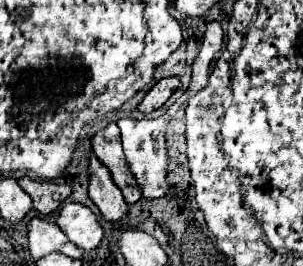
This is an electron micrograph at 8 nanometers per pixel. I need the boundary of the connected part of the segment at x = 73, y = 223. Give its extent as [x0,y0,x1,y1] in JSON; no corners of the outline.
[54,201,102,249]

